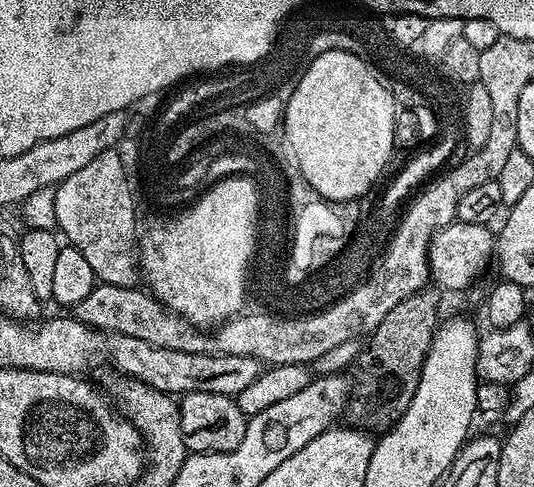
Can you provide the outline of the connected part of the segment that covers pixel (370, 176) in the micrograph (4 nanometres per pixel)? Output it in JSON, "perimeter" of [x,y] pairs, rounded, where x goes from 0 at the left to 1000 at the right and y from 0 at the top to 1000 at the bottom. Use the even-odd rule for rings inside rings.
{"perimeter":[[[624,105],[605,109],[586,125],[567,158],[556,168],[541,201],[541,287],[552,296],[556,351],[575,368],[592,405],[614,415],[667,413],[685,405],[695,384],[710,370],[717,343],[732,329],[732,310],[742,310],[738,292],[743,220],[732,207],[725,181],[700,156],[697,133],[659,109]]]}

